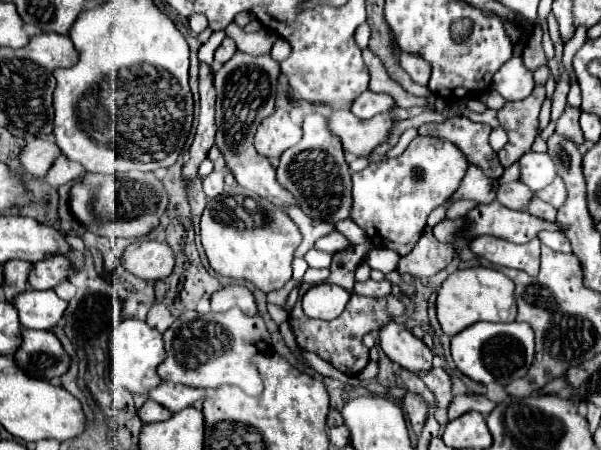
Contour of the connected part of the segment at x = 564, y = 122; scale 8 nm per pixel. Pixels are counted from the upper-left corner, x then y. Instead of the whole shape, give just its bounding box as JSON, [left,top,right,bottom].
[557,106,585,146]

